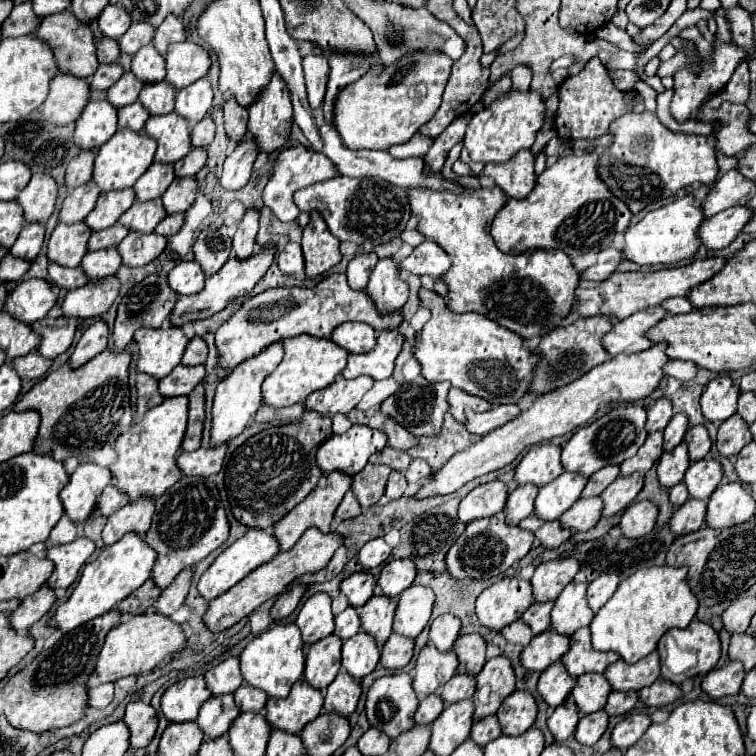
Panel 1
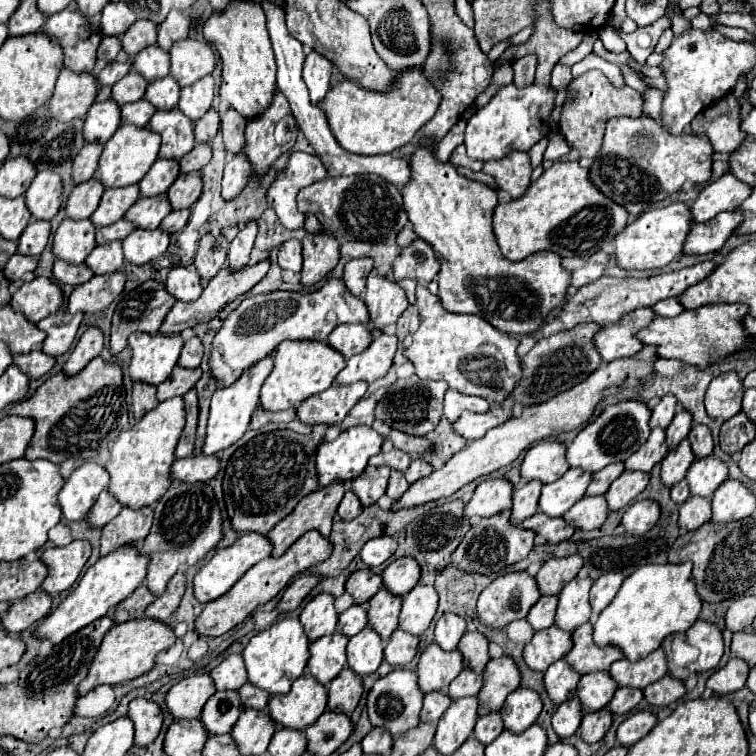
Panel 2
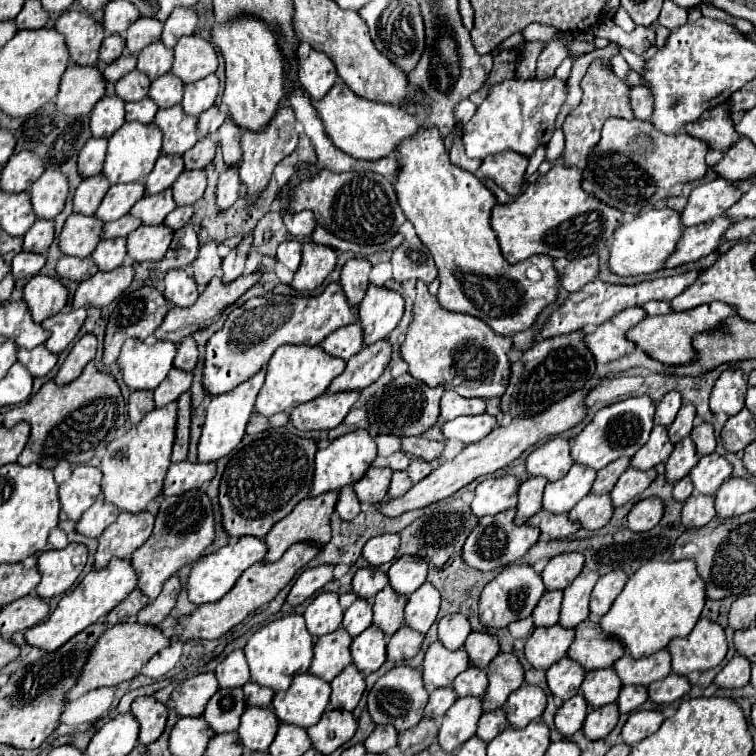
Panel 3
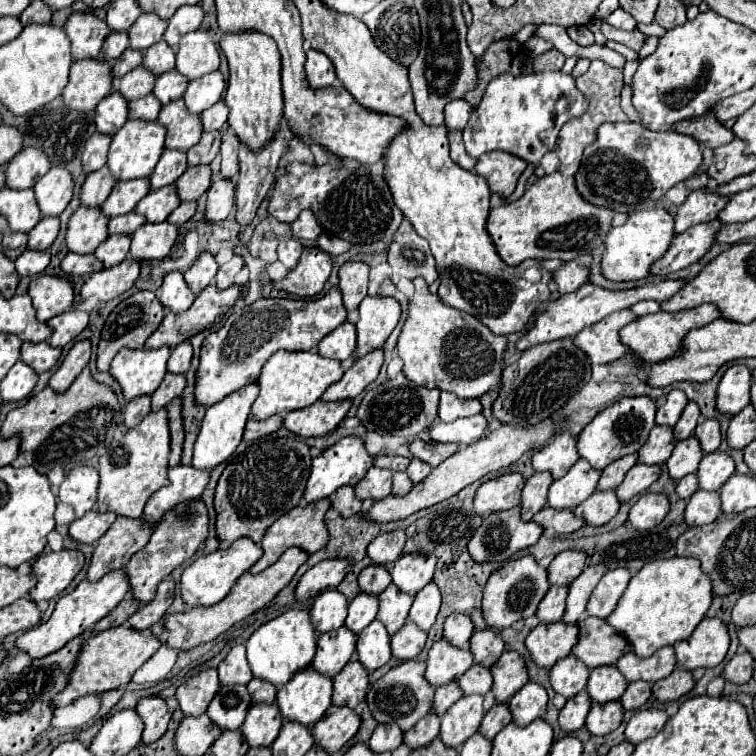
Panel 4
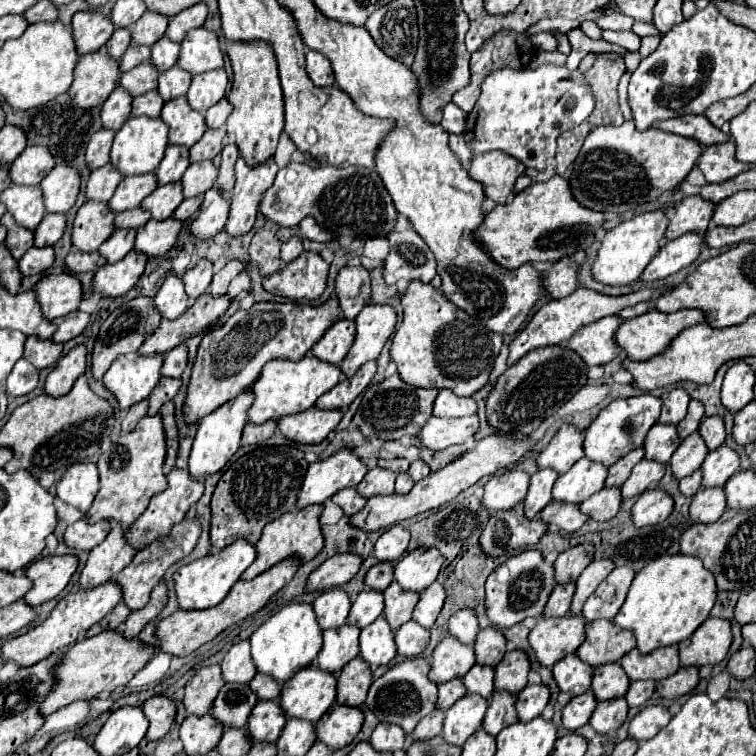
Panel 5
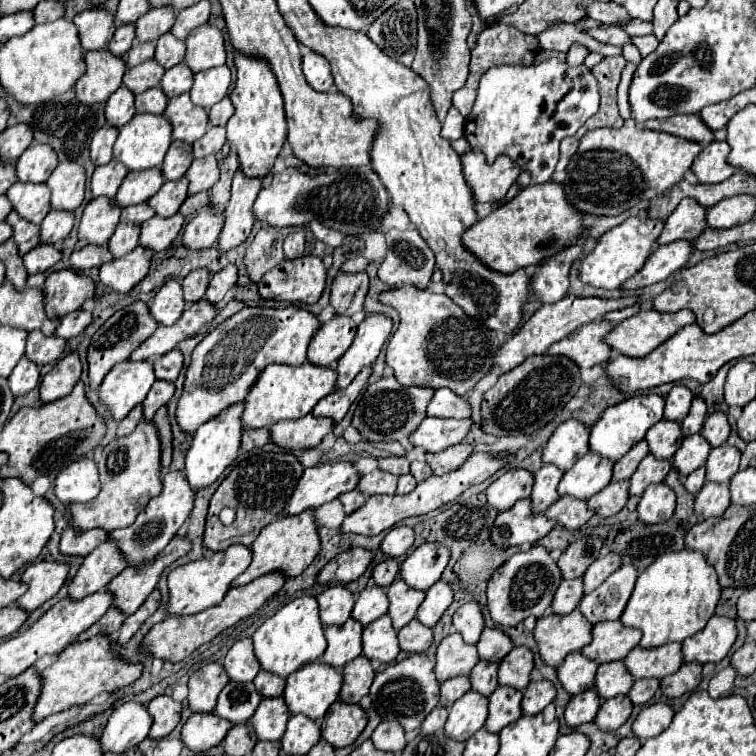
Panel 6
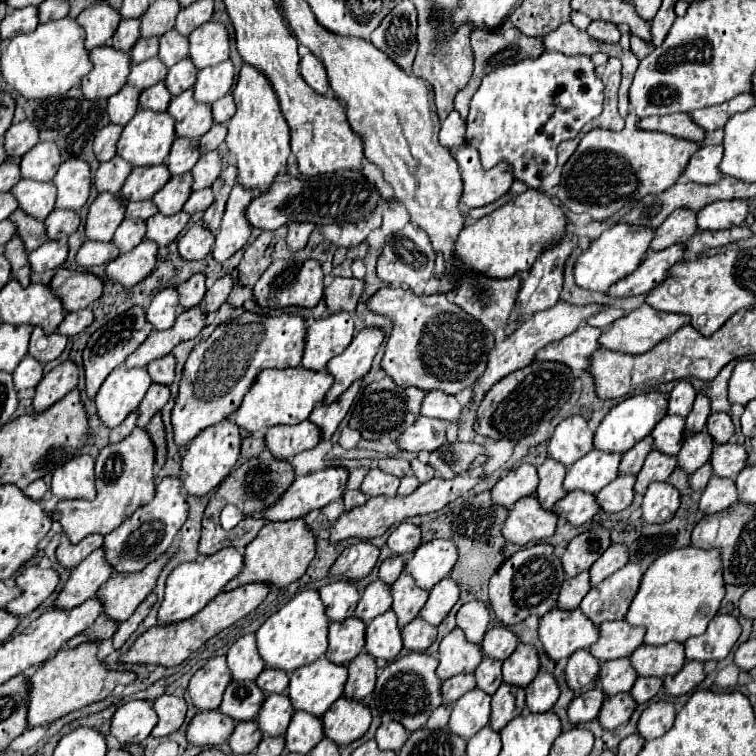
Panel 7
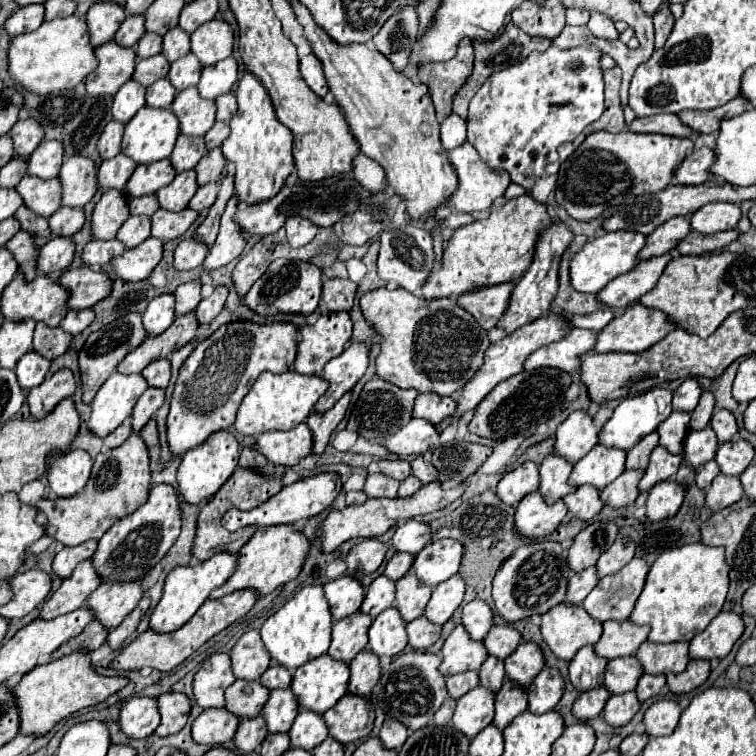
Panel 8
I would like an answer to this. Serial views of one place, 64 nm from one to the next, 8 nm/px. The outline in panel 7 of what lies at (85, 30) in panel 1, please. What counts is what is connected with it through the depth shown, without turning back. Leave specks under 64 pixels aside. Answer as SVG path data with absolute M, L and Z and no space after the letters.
M100 2L92 4L76 18L76 22L86 30L86 48L88 50L106 46L110 38L114 36L120 20L122 18L118 10L110 8L108 4L100 4Z

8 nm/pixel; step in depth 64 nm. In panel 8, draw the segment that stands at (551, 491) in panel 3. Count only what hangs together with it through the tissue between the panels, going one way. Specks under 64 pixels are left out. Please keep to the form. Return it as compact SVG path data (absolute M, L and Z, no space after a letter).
M598 444L592 448L590 454L586 454L582 460L574 464L568 484L574 488L594 486L596 490L602 490L624 472L624 460L626 460L624 450L618 448L612 450Z

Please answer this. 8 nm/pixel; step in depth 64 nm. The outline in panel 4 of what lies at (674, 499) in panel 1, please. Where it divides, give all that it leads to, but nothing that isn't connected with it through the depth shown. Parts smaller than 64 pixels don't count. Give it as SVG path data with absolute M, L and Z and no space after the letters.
M688 474L688 476L684 476L682 480L676 482L676 494L680 498L684 498L684 500L690 498L696 490L698 490L698 484L696 484L696 476L694 474Z

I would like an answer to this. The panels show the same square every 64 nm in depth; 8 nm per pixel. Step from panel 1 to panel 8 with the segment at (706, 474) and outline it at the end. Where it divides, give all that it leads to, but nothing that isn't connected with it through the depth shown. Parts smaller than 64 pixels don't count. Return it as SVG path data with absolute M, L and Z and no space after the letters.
M746 440L720 444L716 450L716 464L726 476L740 476L754 458L754 448Z

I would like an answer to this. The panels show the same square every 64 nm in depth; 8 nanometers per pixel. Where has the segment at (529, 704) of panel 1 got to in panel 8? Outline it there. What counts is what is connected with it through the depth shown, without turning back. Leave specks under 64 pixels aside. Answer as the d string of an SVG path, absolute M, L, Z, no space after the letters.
M544 668L534 682L526 688L528 692L528 710L534 714L544 714L554 710L564 692L564 680L556 668Z

